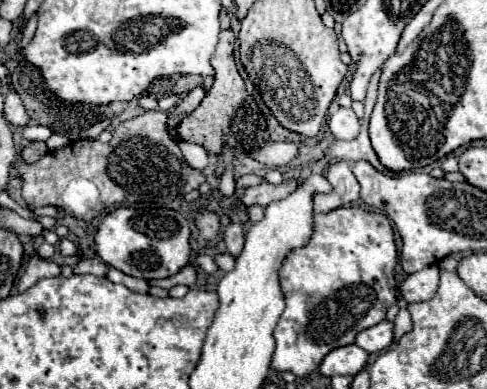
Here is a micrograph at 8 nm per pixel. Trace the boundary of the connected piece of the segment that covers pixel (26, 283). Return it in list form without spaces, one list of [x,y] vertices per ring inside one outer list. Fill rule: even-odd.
[[[35,256],[35,258],[29,260],[25,276],[19,280],[17,288],[19,288],[19,292],[27,292],[39,280],[43,280],[43,278],[55,278],[55,276],[59,276],[59,272],[61,272],[61,268],[55,262],[43,260],[43,258]]]

